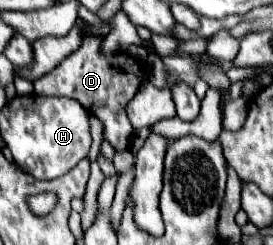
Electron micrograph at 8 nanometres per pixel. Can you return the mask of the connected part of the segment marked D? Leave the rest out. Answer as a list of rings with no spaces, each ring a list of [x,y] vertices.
[[[76,18],[76,24],[84,32],[82,46],[70,56],[66,56],[52,72],[34,80],[34,90],[40,96],[68,96],[78,100],[92,116],[96,116],[102,122],[104,140],[108,140],[116,152],[124,152],[128,150],[128,142],[134,134],[134,128],[124,108],[130,102],[130,98],[136,94],[136,90],[146,82],[148,78],[146,66],[126,52],[102,54],[100,46],[104,38],[100,34],[92,34],[90,26],[82,18]]]

